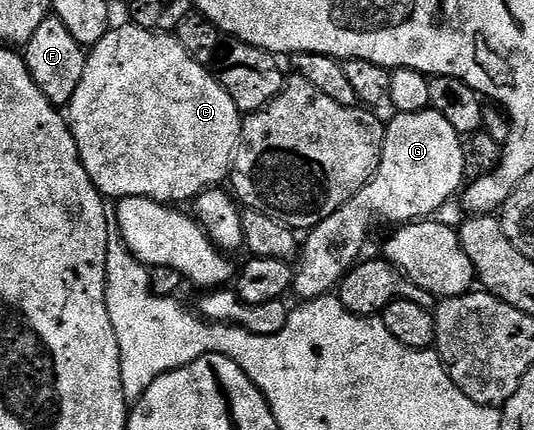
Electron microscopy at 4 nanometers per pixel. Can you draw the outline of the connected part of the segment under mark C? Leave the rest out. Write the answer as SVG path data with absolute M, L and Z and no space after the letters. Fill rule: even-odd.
M134 24L126 25L116 25L107 31L107 35L98 44L90 47L85 64L85 76L81 76L81 84L77 84L77 92L73 92L73 100L65 110L71 135L77 144L77 152L81 156L81 164L85 168L85 172L89 172L89 180L93 180L99 193L108 199L152 198L154 202L168 204L190 203L202 190L218 187L228 181L235 165L235 155L239 153L239 140L243 136L241 112L237 108L237 104L233 104L229 92L225 92L225 88L221 88L218 77L208 67L197 64L197 60L193 60L193 56L189 56L189 52L185 52L185 48L181 48L178 37L149 32Z

